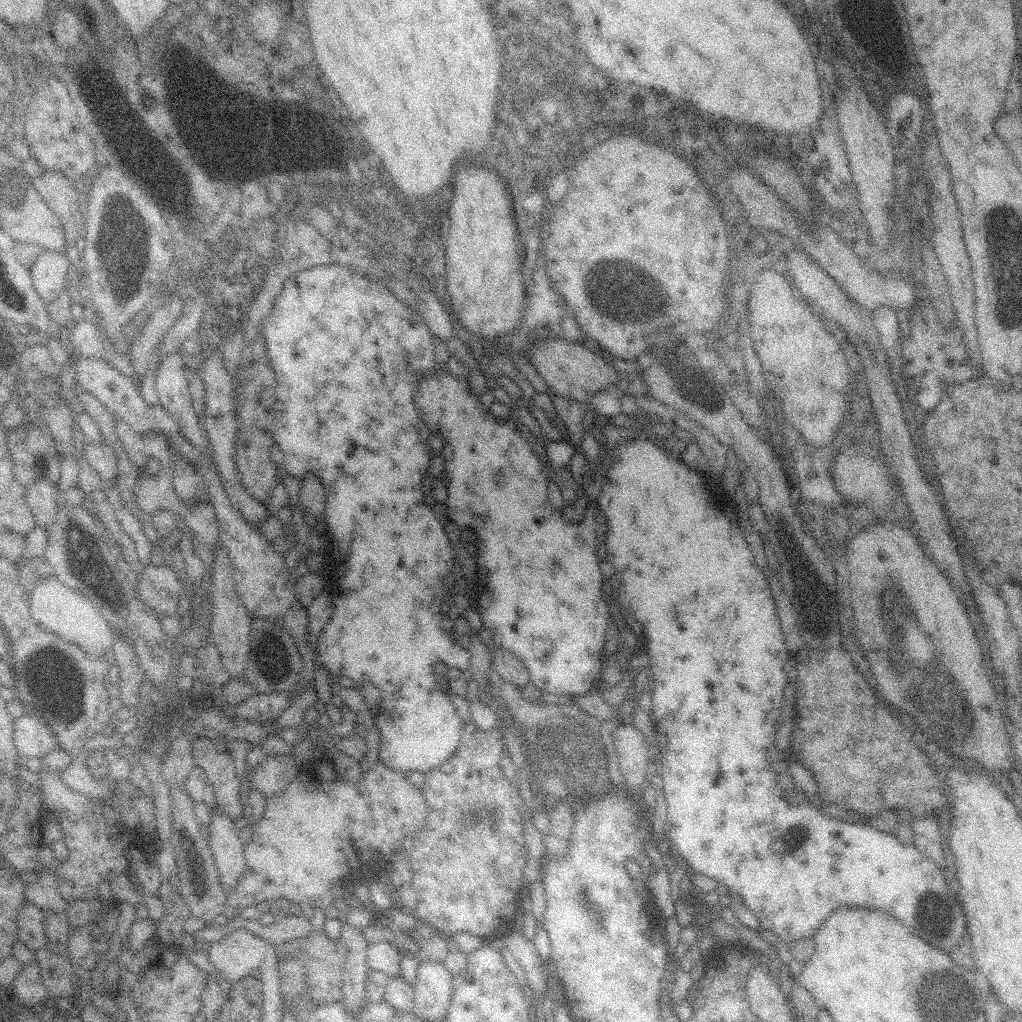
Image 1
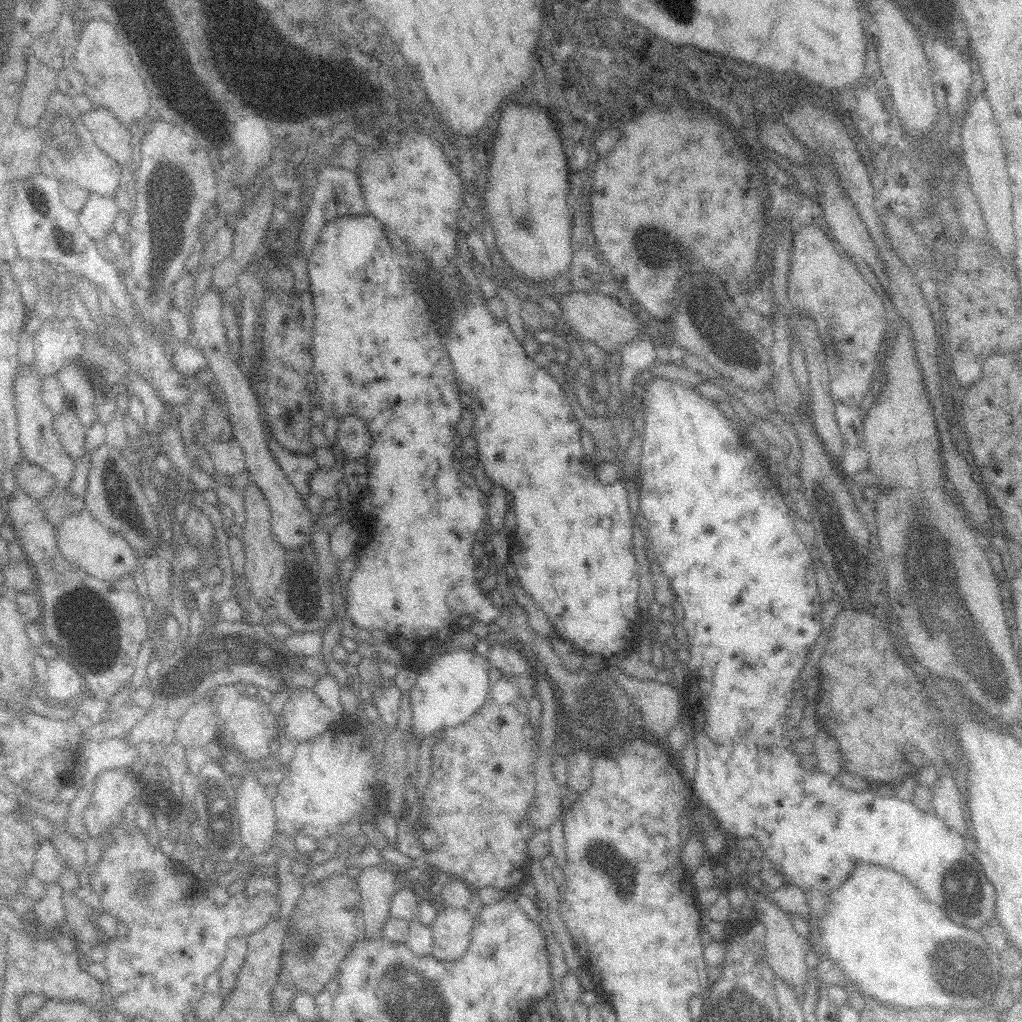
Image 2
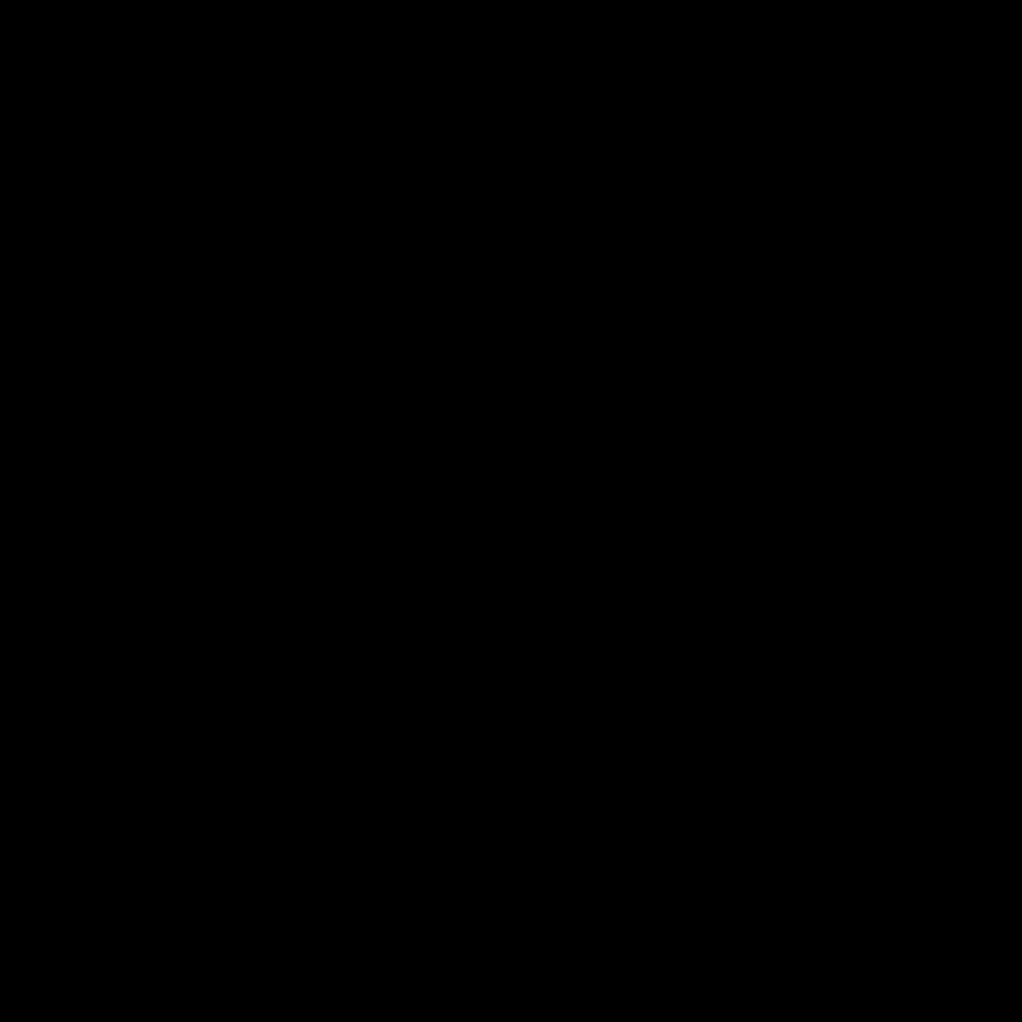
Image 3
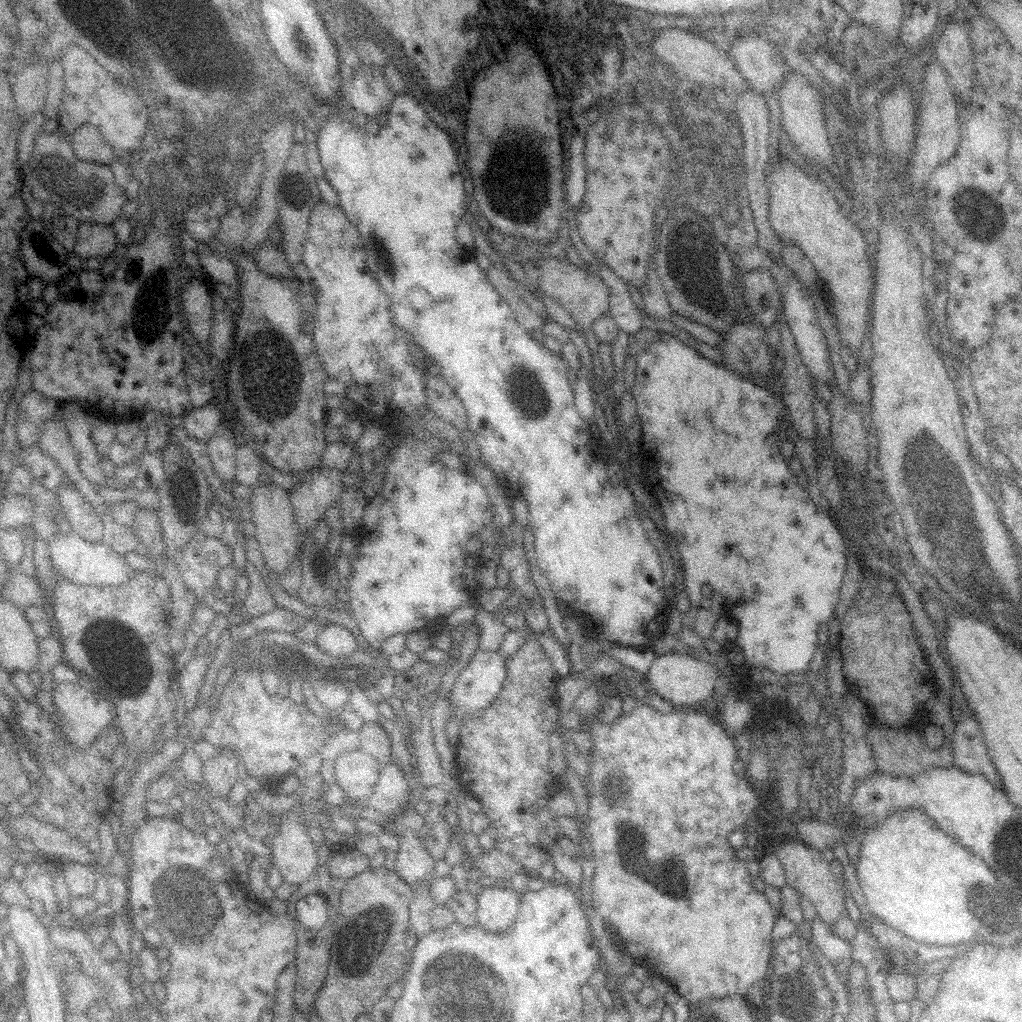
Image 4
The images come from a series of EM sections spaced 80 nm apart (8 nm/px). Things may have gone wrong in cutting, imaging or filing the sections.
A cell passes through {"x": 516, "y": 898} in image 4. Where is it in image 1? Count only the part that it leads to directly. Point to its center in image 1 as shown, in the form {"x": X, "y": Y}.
{"x": 433, "y": 989}

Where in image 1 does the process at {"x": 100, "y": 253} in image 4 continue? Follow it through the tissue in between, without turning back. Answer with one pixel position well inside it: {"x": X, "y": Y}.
{"x": 50, "y": 276}

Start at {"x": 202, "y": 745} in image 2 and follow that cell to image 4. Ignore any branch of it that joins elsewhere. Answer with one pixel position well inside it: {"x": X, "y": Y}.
{"x": 219, "y": 775}

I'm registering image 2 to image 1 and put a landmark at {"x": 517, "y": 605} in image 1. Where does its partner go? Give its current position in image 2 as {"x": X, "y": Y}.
{"x": 550, "y": 559}

